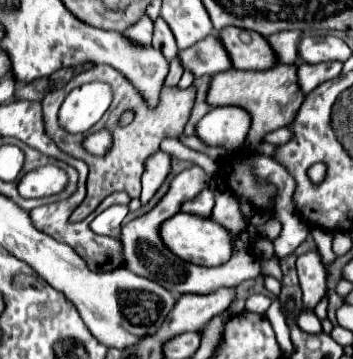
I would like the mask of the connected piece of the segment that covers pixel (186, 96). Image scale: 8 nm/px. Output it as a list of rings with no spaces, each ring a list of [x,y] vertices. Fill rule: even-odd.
[[[102,64],[94,66],[92,70],[86,70],[84,74],[78,74],[70,84],[66,84],[63,88],[46,94],[41,102],[42,108],[44,108],[46,132],[56,140],[56,144],[64,152],[84,160],[90,168],[88,194],[86,194],[84,202],[72,212],[69,221],[75,223],[84,220],[112,192],[126,192],[126,194],[130,194],[130,198],[140,198],[140,178],[146,170],[146,160],[160,150],[160,144],[162,144],[164,138],[180,138],[184,134],[184,126],[188,124],[190,112],[194,108],[194,100],[196,100],[196,88],[194,86],[180,88],[180,86],[162,84],[158,106],[146,106],[146,100],[142,98],[142,94],[138,94],[138,88],[134,84],[130,84],[130,80],[124,74],[118,74],[118,70],[114,70],[112,66],[102,66]],[[86,82],[106,82],[106,84],[112,86],[112,92],[114,92],[114,100],[112,100],[108,112],[104,114],[104,118],[98,124],[94,124],[94,128],[90,132],[86,132],[86,134],[92,134],[92,132],[98,132],[98,130],[104,130],[104,128],[114,132],[112,148],[104,156],[94,156],[94,154],[86,152],[82,148],[84,134],[70,134],[66,130],[62,130],[60,124],[58,124],[58,110],[60,110],[66,94],[72,88],[76,88],[80,84],[86,84]],[[128,108],[132,108],[136,112],[136,118],[130,126],[122,128],[122,126],[118,126],[118,116]]]

